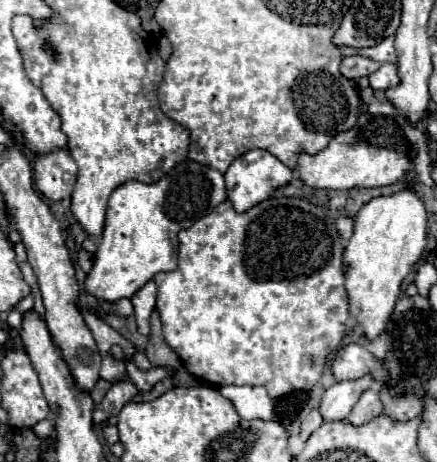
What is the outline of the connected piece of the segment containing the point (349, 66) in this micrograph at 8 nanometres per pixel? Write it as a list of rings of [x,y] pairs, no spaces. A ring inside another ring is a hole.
[[[345,56],[341,62],[341,74],[349,80],[359,80],[363,76],[369,76],[379,70],[379,62],[365,58],[365,56]]]

